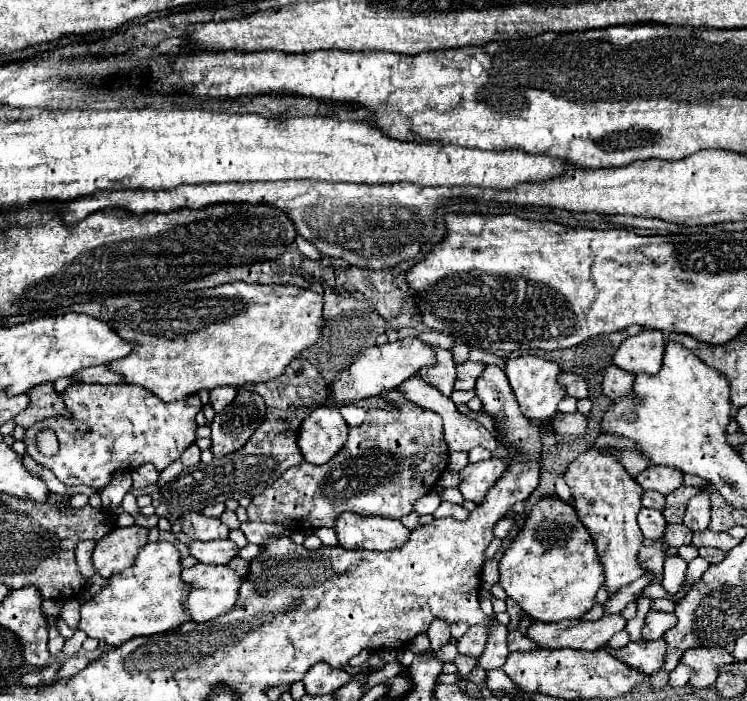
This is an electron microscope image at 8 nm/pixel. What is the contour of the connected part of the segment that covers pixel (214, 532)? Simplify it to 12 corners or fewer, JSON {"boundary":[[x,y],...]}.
{"boundary":[[196,511],[170,521],[172,535],[184,545],[226,539],[220,519]]}

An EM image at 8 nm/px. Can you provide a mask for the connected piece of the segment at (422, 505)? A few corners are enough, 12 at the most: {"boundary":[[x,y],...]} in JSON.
{"boundary":[[430,491],[418,499],[414,511],[420,515],[434,513],[440,505],[440,495]]}

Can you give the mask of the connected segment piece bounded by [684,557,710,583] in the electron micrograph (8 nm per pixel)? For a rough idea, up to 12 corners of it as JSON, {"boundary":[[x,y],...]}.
{"boundary":[[696,557],[688,563],[684,583],[698,581],[710,563]]}

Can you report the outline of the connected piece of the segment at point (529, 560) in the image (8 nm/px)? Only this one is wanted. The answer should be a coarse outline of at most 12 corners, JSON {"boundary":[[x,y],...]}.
{"boundary":[[576,509],[530,511],[500,585],[542,623],[584,617],[604,571]]}

